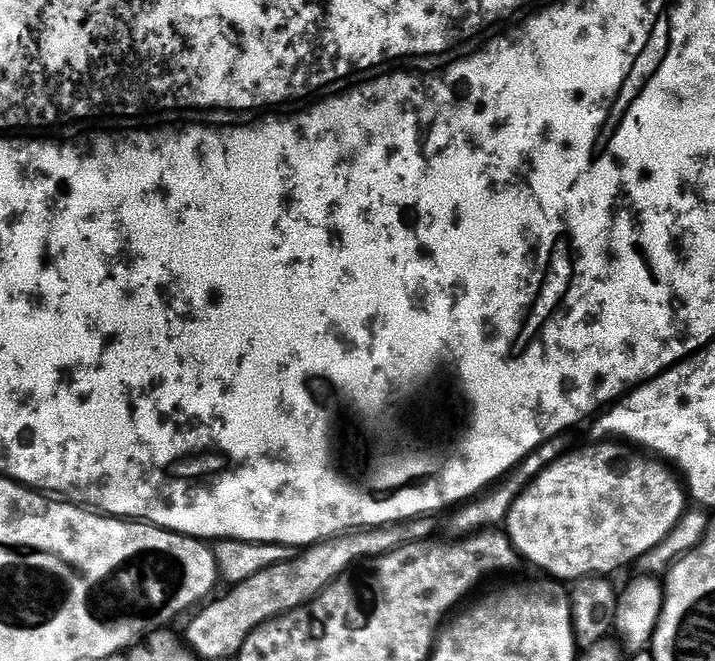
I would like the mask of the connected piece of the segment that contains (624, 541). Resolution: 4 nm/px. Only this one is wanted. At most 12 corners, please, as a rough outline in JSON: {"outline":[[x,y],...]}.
{"outline":[[616,442],[555,460],[506,535],[560,582],[608,578],[686,511],[667,463]]}

